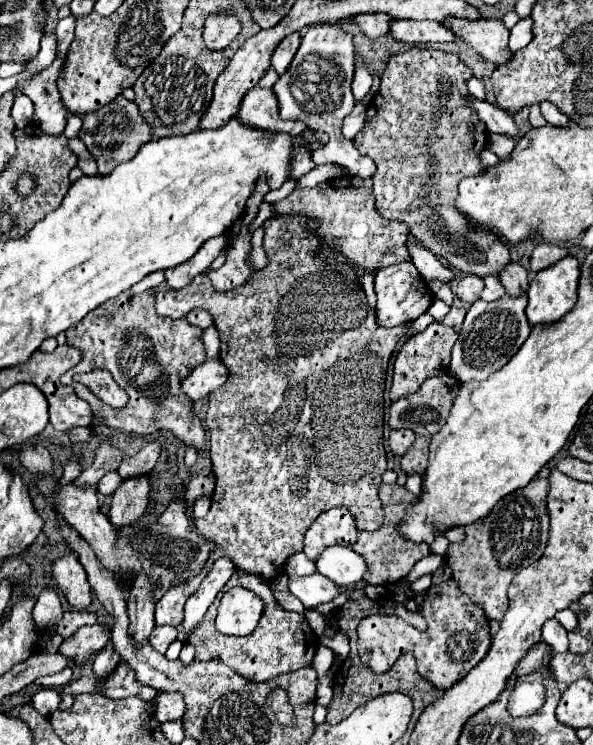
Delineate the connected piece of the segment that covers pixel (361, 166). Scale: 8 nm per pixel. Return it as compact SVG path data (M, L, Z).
M312 26L302 36L302 44L294 60L290 62L288 70L276 80L272 90L278 100L282 120L300 120L312 130L322 130L330 136L330 142L324 148L314 150L312 158L316 164L324 164L328 162L328 158L334 158L336 164L346 166L350 170L350 175L367 178L376 172L374 160L362 156L354 148L353 141L346 140L340 132L342 120L350 114L350 108L356 102L350 90L352 74L354 74L352 34L346 34L336 26Z

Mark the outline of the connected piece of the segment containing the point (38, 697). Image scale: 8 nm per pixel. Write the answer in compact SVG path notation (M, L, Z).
M53 689L40 690L32 697L35 709L45 717L49 717L58 709L61 700L61 693Z

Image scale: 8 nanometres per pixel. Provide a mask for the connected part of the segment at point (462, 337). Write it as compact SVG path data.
M502 296L500 300L494 302L484 302L476 300L462 324L462 330L458 334L458 340L452 348L452 362L450 362L450 372L460 380L486 380L490 374L498 372L508 360L518 352L518 348L524 344L524 340L530 334L530 324L524 314L524 310L514 308L514 304L524 304L526 308L526 298L518 296Z

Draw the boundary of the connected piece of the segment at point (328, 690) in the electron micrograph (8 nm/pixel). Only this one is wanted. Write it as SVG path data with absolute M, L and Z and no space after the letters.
M330 674L318 682L318 700L324 706L328 706L332 700L332 678L330 678Z

